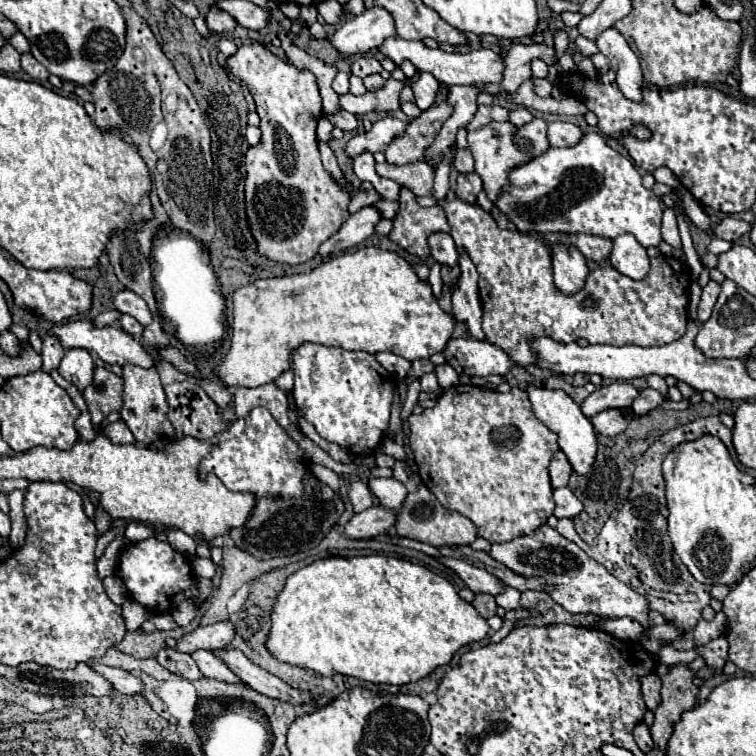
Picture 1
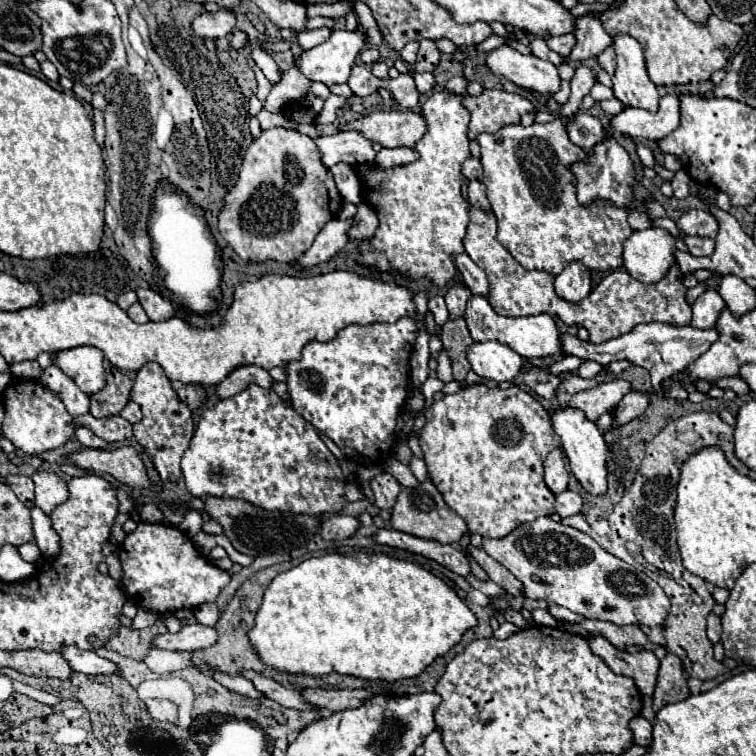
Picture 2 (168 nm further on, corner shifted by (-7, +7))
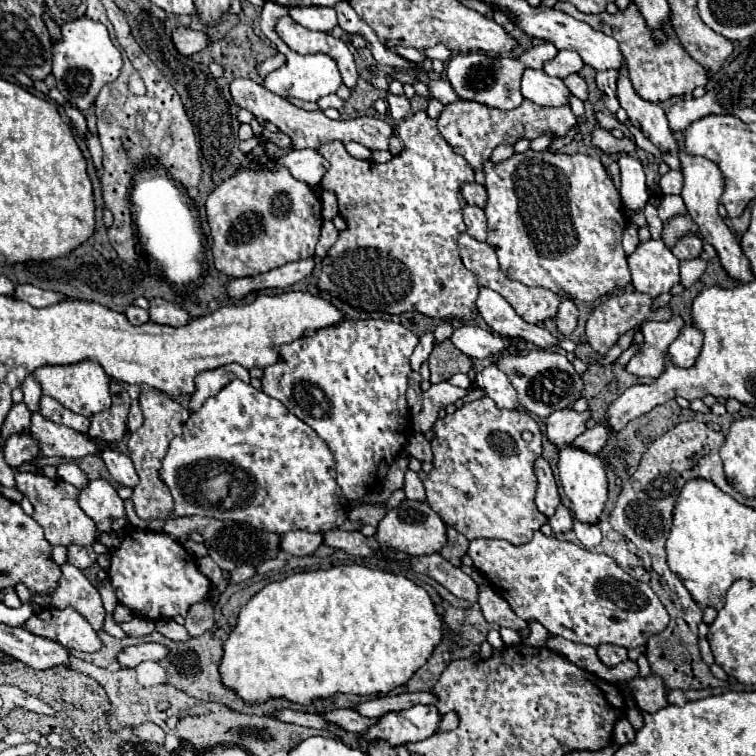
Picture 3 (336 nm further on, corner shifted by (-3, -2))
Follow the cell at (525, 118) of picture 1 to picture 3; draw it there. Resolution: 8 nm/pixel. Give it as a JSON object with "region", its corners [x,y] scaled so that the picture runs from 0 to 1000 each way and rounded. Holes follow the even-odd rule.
{"region":[[[664,190],[660,192],[651,202],[648,210],[652,214],[663,214],[669,212],[671,209],[676,208],[680,202],[679,192]]]}

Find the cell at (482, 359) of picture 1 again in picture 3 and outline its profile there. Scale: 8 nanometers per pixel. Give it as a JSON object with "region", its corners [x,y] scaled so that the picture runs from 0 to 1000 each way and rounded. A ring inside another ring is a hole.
{"region":[[[652,479],[628,495],[628,508],[644,519],[644,524],[660,537],[660,540],[687,540],[681,513],[676,511],[671,495]]]}

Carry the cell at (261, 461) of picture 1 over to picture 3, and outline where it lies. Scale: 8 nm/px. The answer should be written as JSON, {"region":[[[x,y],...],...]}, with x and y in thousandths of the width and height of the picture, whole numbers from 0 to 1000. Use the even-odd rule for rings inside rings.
{"region":[[[308,503],[303,505],[287,524],[276,526],[266,542],[255,545],[247,556],[247,561],[242,563],[242,574],[239,579],[229,579],[226,590],[216,606],[216,622],[210,624],[210,630],[216,632],[216,638],[224,643],[226,656],[231,661],[231,683],[279,683],[279,685],[290,685],[290,688],[311,688],[311,690],[327,690],[343,701],[356,701],[356,704],[366,704],[366,706],[380,706],[385,701],[406,701],[406,704],[433,704],[440,698],[448,698],[454,693],[454,688],[459,685],[459,675],[454,669],[454,651],[443,635],[443,608],[438,595],[433,593],[433,587],[419,579],[419,574],[401,558],[396,556],[390,548],[385,548],[369,529],[353,524],[345,516],[337,516],[332,508],[324,508],[319,503]]]}

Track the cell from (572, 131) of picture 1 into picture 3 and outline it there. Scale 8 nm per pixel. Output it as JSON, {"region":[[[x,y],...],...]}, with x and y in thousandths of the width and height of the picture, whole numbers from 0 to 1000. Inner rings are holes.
{"region":[[[787,169],[779,183],[782,183],[782,190],[798,201],[829,201],[829,204],[840,201],[840,190],[835,185],[829,185],[829,183],[816,185],[798,169]]]}

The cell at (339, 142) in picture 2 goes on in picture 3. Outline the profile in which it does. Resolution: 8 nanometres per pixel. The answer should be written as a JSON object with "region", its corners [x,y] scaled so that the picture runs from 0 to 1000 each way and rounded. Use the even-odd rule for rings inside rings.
{"region":[[[385,198],[366,212],[366,220],[380,220],[393,238],[417,249],[425,243],[435,214],[425,206],[422,198]]]}

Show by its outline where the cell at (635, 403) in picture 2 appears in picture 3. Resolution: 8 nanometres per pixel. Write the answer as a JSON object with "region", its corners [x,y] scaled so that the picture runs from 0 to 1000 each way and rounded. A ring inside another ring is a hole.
{"region":[[[795,558],[787,566],[774,569],[766,579],[761,579],[758,590],[766,590],[769,595],[776,595],[782,601],[790,601],[806,585],[806,579],[811,579],[811,577],[813,577],[811,566],[803,558]]]}

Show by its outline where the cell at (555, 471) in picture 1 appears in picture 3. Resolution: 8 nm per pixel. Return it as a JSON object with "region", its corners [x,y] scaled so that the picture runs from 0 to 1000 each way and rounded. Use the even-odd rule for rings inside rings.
{"region":[[[713,606],[708,611],[708,630],[710,630],[710,638],[713,638],[713,646],[710,646],[710,672],[729,685],[729,680],[734,680],[734,672],[739,669],[742,659],[739,659],[739,648],[737,648],[737,638],[731,632],[731,624],[729,624],[729,616],[721,606]]]}

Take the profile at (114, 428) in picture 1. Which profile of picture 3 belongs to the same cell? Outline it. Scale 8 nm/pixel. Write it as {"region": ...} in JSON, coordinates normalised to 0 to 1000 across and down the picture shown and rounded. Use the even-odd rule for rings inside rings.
{"region":[[[52,542],[44,545],[41,553],[41,577],[52,582],[54,598],[60,603],[83,603],[83,606],[110,606],[115,601],[126,601],[134,593],[152,590],[144,585],[123,582],[115,574],[107,574],[91,563],[73,561],[62,556]]]}

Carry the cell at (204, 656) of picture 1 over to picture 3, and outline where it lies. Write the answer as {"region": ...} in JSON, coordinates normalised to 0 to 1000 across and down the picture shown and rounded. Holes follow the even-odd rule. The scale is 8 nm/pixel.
{"region":[[[427,939],[425,942],[427,952],[433,958],[440,958],[440,960],[448,960],[451,966],[462,968],[462,971],[475,971],[480,966],[485,966],[485,960],[491,960],[491,955],[499,955],[496,950],[480,950],[475,944],[470,944],[470,939]]]}

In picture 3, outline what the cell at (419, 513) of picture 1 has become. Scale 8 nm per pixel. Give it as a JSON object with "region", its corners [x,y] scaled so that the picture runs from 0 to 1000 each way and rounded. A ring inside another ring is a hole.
{"region":[[[533,661],[528,669],[517,672],[509,680],[509,685],[501,690],[496,712],[501,714],[501,720],[507,725],[517,722],[517,725],[538,730],[544,735],[567,735],[567,733],[583,730],[583,725],[591,720],[591,696],[565,664]]]}

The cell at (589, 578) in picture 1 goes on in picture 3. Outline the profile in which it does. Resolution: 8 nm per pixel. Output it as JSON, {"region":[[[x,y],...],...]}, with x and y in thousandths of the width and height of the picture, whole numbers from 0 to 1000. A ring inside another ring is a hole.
{"region":[[[713,701],[697,720],[689,722],[681,722],[671,714],[623,714],[618,733],[626,738],[626,749],[636,754],[636,759],[642,759],[649,778],[673,796],[673,802],[687,817],[708,817],[729,839],[750,844],[755,849],[779,852],[784,857],[792,852],[843,857],[853,854],[861,841],[877,836],[885,825],[885,812],[858,772],[840,767],[835,759],[819,751],[816,743],[803,733],[779,730],[758,717],[737,714],[734,709],[724,712]]]}

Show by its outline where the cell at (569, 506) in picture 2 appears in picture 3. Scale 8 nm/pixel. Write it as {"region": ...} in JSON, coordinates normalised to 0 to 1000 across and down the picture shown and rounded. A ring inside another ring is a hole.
{"region":[[[739,667],[739,675],[726,685],[726,693],[729,693],[729,698],[731,698],[734,706],[755,701],[758,698],[758,683],[755,683],[753,672],[745,669],[745,667]]]}

